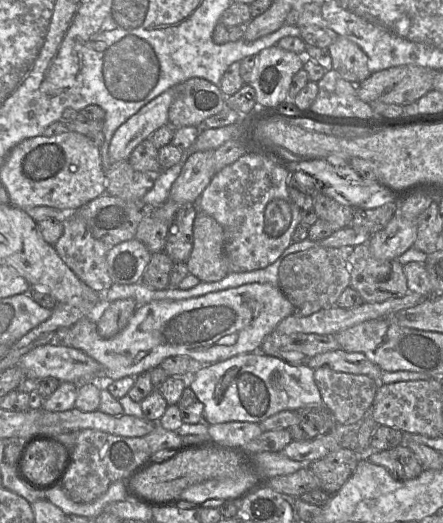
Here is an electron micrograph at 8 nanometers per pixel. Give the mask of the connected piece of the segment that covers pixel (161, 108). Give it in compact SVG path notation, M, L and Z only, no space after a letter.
M166 90L120 125L109 144L110 160L129 160L132 151L142 141L150 138L160 127L169 124L168 112L172 100L173 90Z

